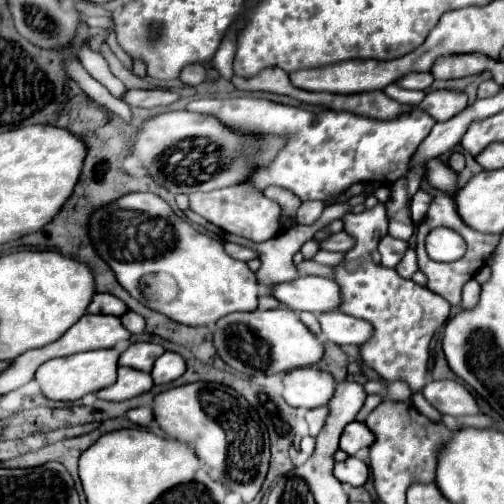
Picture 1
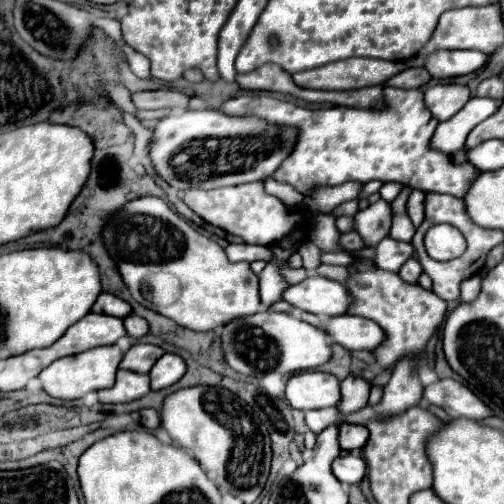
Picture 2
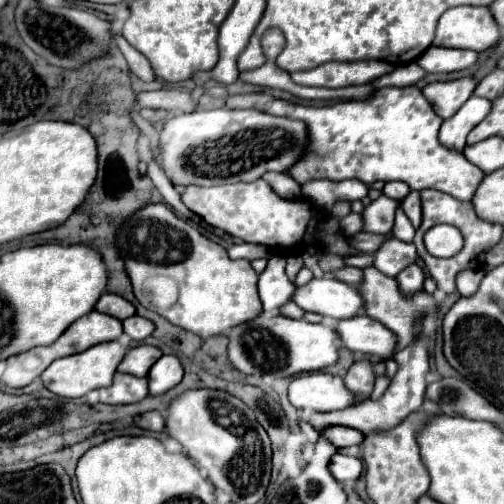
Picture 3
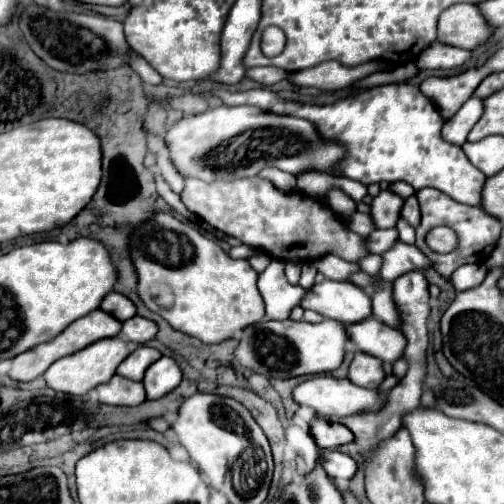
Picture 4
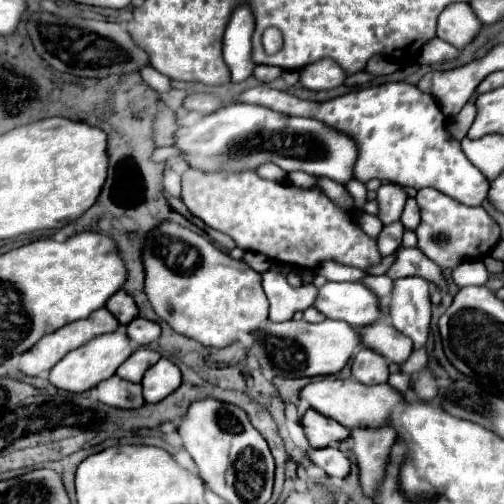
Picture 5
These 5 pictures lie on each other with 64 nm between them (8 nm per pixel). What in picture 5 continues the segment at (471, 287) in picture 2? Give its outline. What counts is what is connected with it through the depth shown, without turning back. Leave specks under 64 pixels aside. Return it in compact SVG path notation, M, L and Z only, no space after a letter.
M470 260L468 264L462 262L458 264L458 268L452 272L454 282L462 288L462 286L482 286L488 280L488 272L484 268L484 264L480 260Z

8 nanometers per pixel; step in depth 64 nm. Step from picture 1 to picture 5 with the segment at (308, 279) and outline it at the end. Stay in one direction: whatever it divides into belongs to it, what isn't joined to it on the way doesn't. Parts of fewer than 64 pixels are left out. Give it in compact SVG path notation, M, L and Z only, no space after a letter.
M326 282L314 308L326 318L344 320L354 328L364 328L382 318L378 296L360 282Z

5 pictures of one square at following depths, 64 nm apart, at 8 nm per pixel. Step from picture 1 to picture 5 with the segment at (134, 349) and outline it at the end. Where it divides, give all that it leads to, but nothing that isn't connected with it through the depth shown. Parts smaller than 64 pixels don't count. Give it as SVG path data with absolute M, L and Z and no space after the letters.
M138 348L118 370L116 374L124 380L130 380L130 382L140 382L144 372L154 366L156 362L160 360L160 354L156 350L150 350L150 348Z

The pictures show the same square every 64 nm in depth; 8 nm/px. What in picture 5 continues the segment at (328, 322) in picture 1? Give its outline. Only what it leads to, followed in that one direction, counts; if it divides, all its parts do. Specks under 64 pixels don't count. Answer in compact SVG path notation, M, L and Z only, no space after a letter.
M376 322L360 328L360 336L362 346L380 352L386 360L396 364L404 364L414 350L412 340L408 340L408 336L404 336L402 332L396 332L396 328L386 322Z

